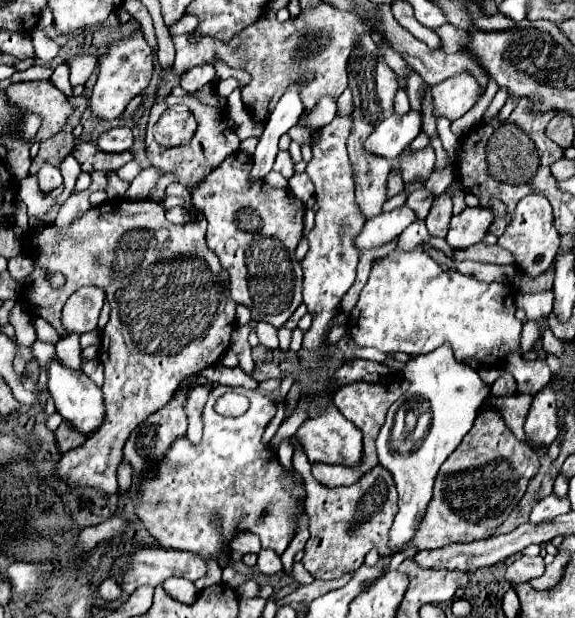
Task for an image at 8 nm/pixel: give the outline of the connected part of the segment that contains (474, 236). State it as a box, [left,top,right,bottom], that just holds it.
[446,207,494,249]

